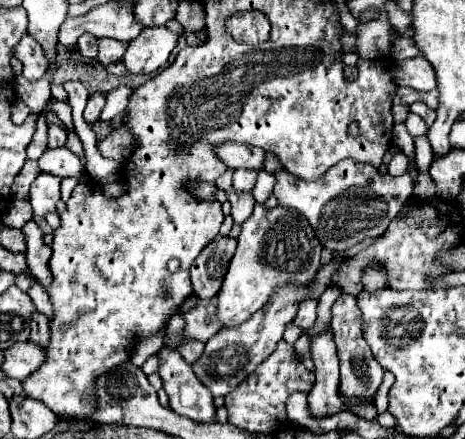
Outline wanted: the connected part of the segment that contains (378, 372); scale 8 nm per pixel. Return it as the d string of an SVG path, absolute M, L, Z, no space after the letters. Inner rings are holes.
M341 294L333 308L331 308L333 320L331 320L331 334L335 338L337 346L337 356L339 356L339 366L341 366L341 382L339 382L339 394L345 398L357 398L357 400L367 400L373 402L377 388L383 382L385 370L377 364L377 360L371 354L371 348L367 346L363 332L361 332L361 310L357 308L355 296Z

